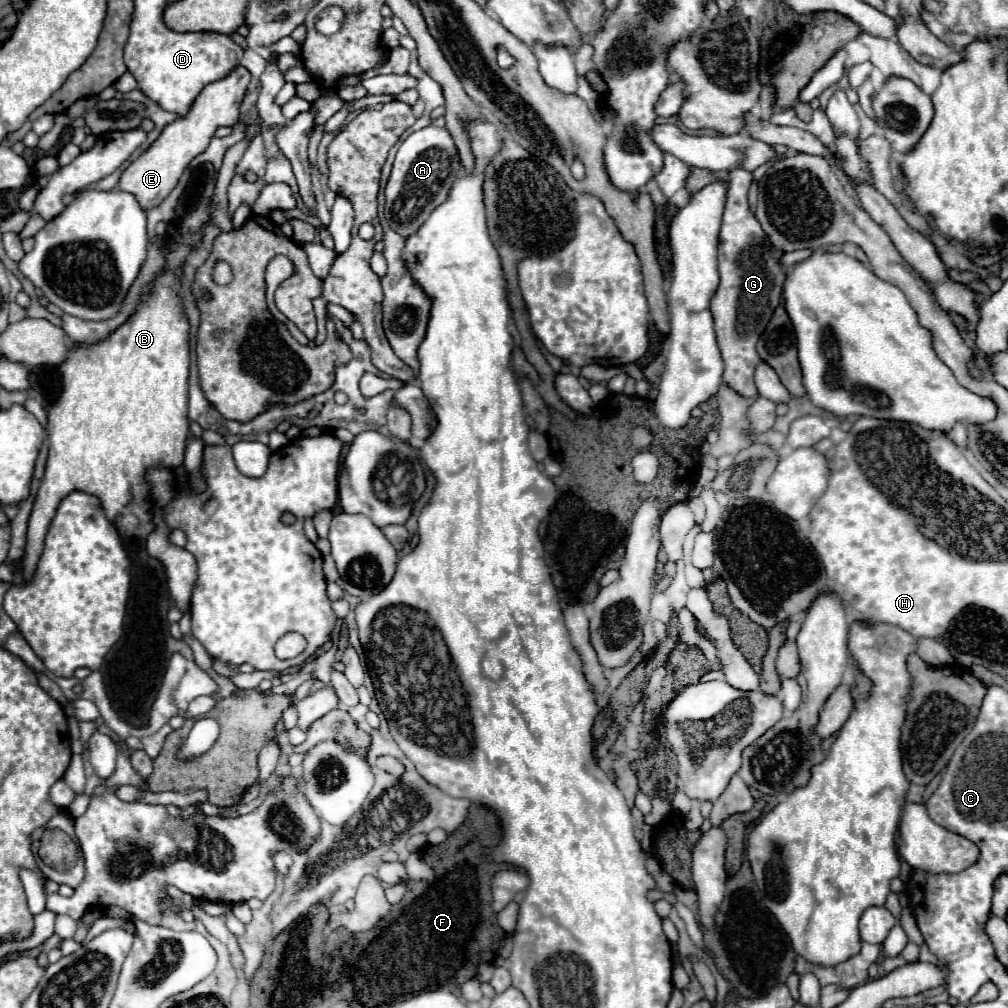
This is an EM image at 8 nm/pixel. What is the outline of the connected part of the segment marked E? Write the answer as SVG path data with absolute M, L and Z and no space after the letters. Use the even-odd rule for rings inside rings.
M236 66L226 78L220 78L204 86L204 90L190 106L190 112L180 120L174 120L174 124L168 124L158 136L158 140L124 170L118 188L134 194L144 210L158 206L172 192L180 174L190 164L190 160L208 148L214 130L218 126L234 126L238 122L242 96L246 94L248 82L250 82L250 72L244 66Z

